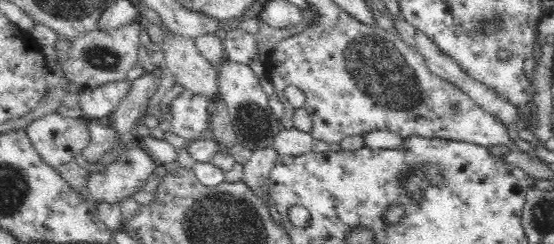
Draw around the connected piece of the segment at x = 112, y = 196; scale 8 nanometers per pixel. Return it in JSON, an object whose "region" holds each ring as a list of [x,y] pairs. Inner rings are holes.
{"region":[[[136,142],[115,163],[101,172],[87,175],[87,191],[96,202],[117,205],[143,191],[145,183],[155,175],[157,165]]]}

